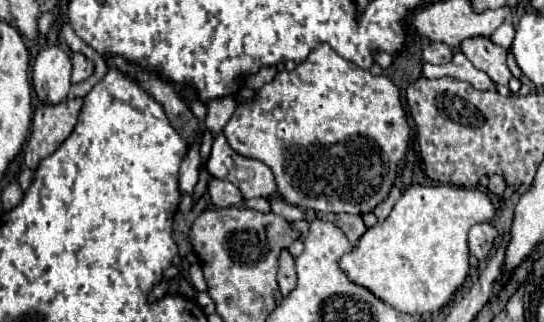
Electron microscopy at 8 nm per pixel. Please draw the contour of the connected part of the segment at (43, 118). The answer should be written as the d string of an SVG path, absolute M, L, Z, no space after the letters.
M82 98L64 100L60 104L44 104L34 112L32 134L26 146L26 166L36 170L40 160L50 156L74 130Z

